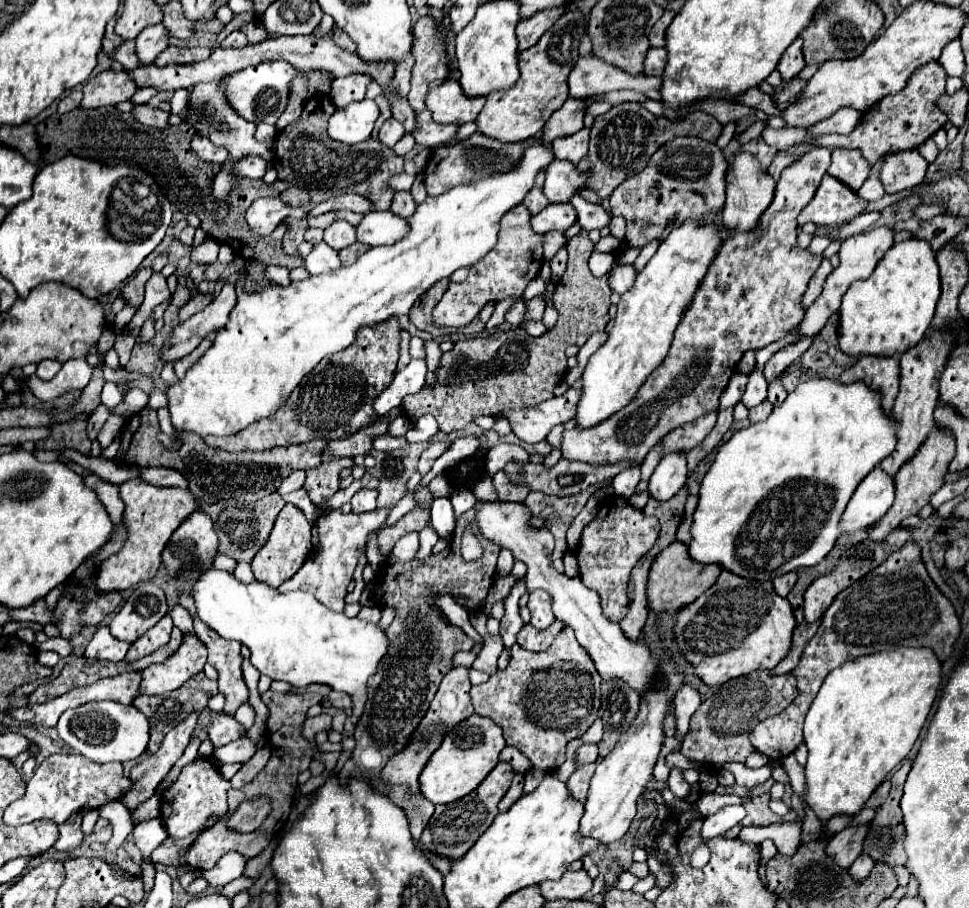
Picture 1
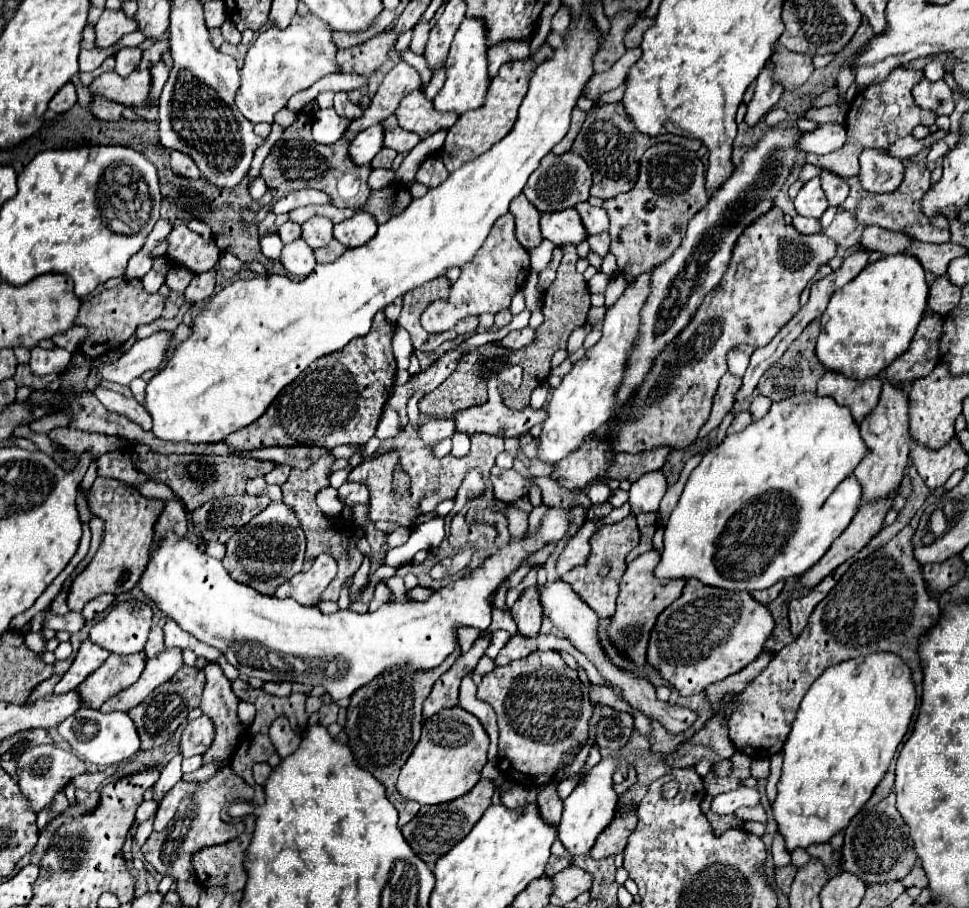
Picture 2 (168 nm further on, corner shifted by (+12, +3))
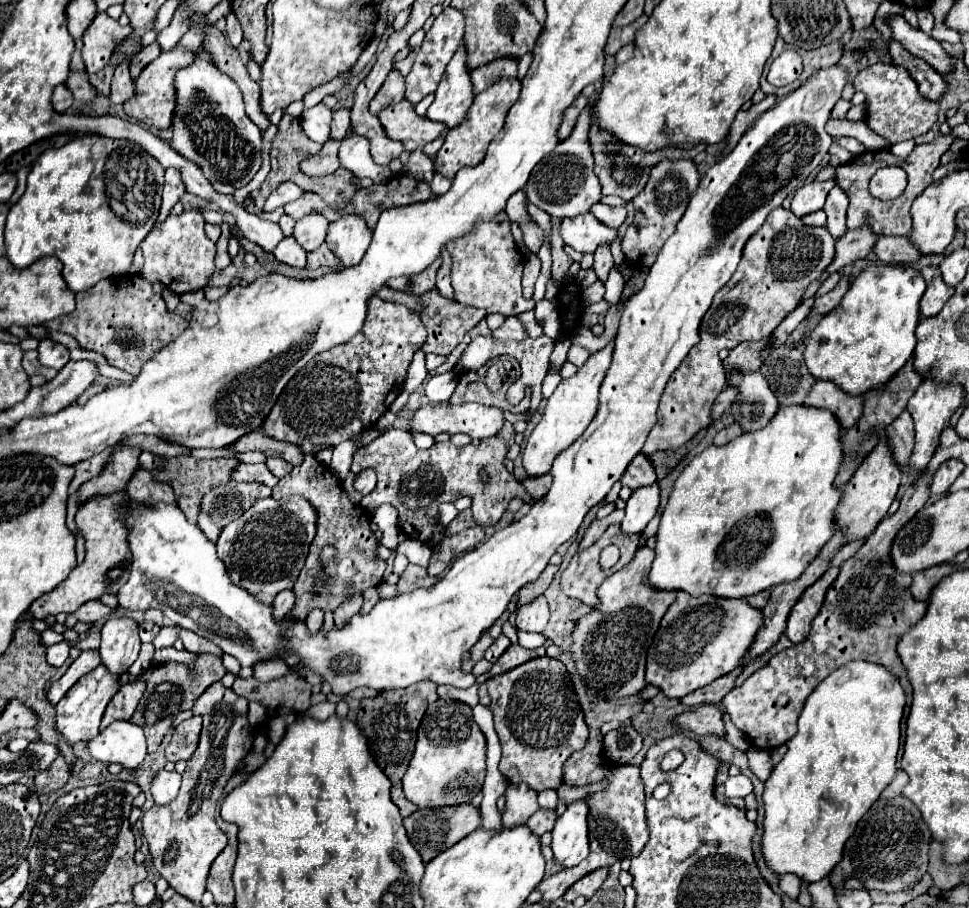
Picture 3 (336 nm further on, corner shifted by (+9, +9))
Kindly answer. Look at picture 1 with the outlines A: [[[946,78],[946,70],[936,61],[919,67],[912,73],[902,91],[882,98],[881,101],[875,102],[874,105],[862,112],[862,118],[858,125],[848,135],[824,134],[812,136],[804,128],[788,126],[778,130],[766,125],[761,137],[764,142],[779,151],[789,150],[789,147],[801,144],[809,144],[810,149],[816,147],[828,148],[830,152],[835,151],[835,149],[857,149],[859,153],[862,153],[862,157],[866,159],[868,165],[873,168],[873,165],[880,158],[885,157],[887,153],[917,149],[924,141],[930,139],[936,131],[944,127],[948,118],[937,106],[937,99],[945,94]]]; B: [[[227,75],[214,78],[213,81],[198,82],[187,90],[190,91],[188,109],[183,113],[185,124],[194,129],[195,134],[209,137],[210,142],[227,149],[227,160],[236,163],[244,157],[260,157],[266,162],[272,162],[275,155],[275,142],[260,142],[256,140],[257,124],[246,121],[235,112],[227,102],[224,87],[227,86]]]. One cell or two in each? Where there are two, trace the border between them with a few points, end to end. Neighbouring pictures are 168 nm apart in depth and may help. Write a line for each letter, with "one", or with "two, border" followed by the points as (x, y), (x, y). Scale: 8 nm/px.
A: one
B: one

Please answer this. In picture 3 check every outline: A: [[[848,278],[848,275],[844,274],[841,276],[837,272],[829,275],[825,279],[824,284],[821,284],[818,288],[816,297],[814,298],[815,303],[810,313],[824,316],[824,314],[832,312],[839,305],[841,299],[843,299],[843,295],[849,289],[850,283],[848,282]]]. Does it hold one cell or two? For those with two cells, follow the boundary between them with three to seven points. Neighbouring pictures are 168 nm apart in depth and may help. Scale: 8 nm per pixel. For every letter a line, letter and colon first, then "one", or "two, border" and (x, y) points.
A: two, border (842, 276), (835, 287), (816, 297)

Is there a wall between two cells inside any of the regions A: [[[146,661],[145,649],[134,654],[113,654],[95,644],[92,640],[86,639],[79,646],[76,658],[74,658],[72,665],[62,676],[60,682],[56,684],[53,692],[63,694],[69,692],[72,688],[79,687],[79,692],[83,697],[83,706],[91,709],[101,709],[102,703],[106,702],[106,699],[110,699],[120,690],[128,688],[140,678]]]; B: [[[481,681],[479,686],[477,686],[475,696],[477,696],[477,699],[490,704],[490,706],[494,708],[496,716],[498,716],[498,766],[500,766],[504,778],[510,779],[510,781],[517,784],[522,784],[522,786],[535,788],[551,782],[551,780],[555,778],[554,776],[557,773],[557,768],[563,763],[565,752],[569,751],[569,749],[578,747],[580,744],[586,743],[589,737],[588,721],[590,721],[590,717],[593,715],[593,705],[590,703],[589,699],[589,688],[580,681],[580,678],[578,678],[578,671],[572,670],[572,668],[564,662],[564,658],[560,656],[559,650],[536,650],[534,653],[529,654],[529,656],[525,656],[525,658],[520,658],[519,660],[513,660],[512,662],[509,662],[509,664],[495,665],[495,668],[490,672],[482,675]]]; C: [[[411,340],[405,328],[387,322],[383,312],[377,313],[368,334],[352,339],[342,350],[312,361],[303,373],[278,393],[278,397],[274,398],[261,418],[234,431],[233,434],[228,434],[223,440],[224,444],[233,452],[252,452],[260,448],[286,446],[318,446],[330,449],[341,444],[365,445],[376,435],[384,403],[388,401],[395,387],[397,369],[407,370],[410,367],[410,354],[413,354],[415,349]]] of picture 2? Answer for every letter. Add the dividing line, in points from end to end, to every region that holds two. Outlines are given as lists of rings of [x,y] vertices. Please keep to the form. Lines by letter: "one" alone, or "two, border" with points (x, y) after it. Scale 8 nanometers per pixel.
A: two, border (111, 653), (95, 669), (79, 686)
B: one
C: two, border (395, 325), (391, 339), (391, 352), (397, 368)

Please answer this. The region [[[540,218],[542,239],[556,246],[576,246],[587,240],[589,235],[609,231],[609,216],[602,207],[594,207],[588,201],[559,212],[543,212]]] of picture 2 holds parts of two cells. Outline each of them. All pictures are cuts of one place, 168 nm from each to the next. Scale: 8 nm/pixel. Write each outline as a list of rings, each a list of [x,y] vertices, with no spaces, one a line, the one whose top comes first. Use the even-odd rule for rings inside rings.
[[[588,201],[580,202],[573,207],[578,212],[580,219],[582,219],[583,229],[586,229],[588,235],[609,231],[609,216],[602,207],[590,206]]]
[[[574,207],[559,212],[543,212],[541,215],[539,225],[542,239],[549,240],[556,246],[576,246],[589,238]]]

